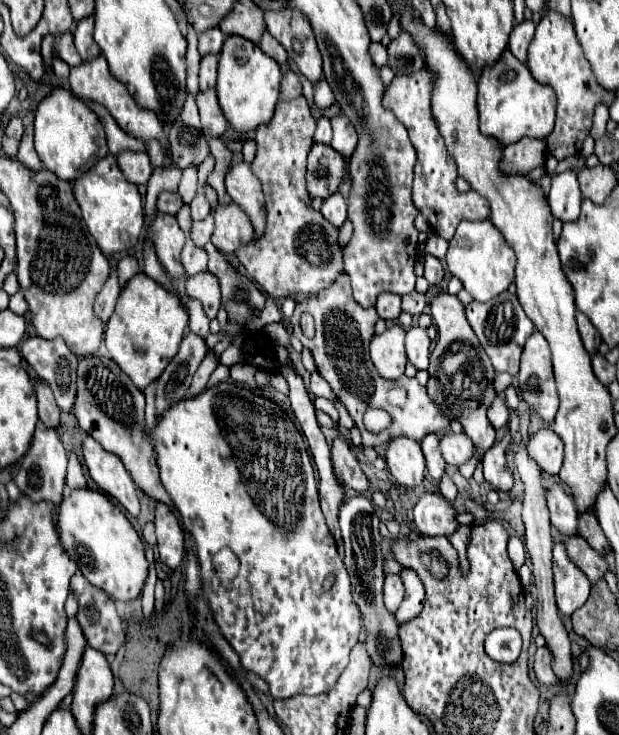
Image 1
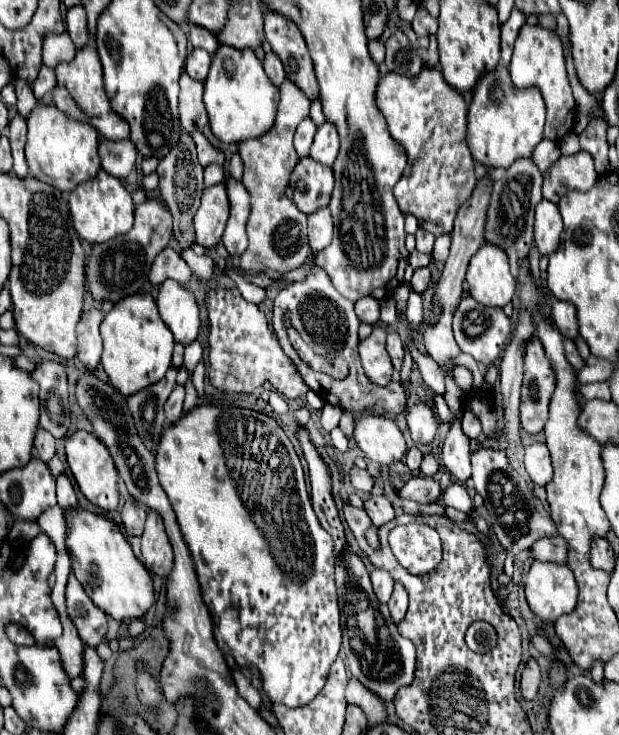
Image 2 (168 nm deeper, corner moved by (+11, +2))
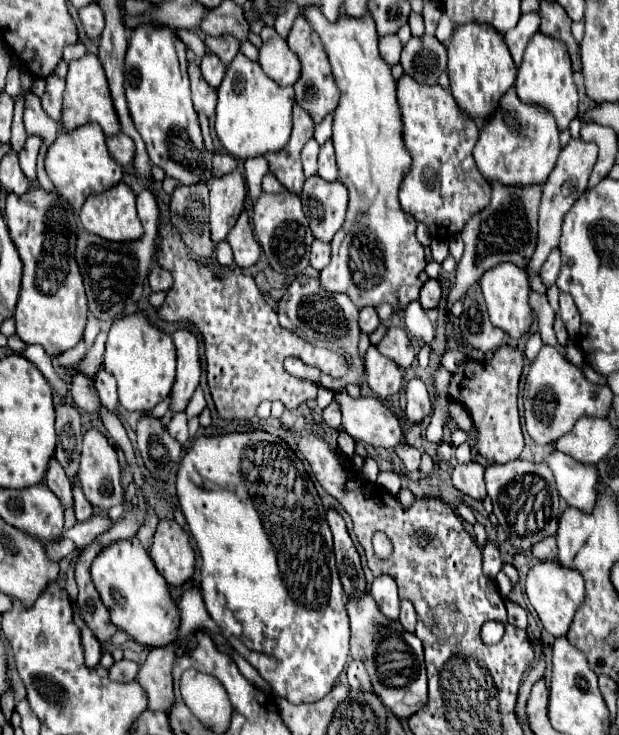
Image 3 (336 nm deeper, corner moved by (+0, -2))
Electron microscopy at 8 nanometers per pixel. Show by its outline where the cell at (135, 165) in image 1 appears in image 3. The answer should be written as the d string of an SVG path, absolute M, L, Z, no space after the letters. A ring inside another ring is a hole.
M120 132L120 134L116 134L116 136L106 138L106 146L108 146L108 150L112 152L112 156L118 160L118 164L122 164L122 166L132 164L132 156L134 156L132 138L128 138L126 134Z

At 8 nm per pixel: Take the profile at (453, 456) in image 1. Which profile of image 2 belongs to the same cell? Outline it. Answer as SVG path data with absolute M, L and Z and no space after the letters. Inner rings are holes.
M415 404L407 408L405 412L407 426L411 430L411 438L417 446L429 448L435 440L435 434L439 430L439 422L435 418L435 412L425 404Z

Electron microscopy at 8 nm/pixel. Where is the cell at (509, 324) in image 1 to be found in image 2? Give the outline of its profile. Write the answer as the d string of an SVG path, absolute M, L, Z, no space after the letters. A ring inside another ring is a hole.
M471 296L461 300L461 308L457 310L453 318L453 332L459 348L467 354L471 354L479 364L483 366L493 366L497 360L501 360L505 346L511 340L513 334L513 322L511 318L503 312L503 308L491 308L477 304Z

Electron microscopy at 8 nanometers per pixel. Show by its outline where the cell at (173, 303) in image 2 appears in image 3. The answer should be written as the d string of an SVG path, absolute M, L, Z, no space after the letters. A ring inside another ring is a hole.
M178 330L172 336L176 344L176 380L172 386L172 400L170 400L170 412L182 412L186 410L194 390L198 388L200 380L200 358L198 358L198 338L188 330Z

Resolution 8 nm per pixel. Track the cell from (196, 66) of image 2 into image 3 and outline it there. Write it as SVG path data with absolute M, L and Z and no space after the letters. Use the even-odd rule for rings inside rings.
M206 52L206 56L200 62L200 68L202 68L202 76L206 78L206 82L212 88L218 88L226 72L226 66L220 62L220 58L214 52Z

